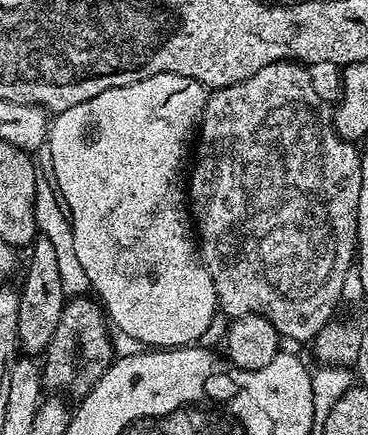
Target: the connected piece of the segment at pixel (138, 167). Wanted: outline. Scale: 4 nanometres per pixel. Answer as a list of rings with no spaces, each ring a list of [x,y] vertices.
[[[156,74],[152,78],[144,78],[140,82],[132,82],[128,86],[120,86],[112,90],[104,90],[104,94],[96,94],[96,98],[88,98],[88,102],[80,102],[80,106],[72,106],[68,110],[57,113],[53,117],[52,123],[48,128],[48,149],[50,148],[50,160],[48,159],[48,168],[52,173],[53,183],[56,185],[57,194],[69,215],[69,220],[72,228],[73,241],[76,246],[77,259],[80,266],[84,266],[84,271],[88,274],[88,282],[92,289],[93,295],[104,305],[104,311],[108,317],[109,323],[115,329],[118,328],[126,336],[131,336],[134,340],[139,340],[139,345],[149,346],[154,350],[165,350],[168,348],[180,348],[183,346],[193,345],[195,342],[201,341],[202,335],[208,330],[208,326],[219,315],[220,309],[218,299],[216,298],[216,286],[212,286],[212,278],[208,274],[208,270],[202,264],[199,245],[196,243],[196,232],[192,227],[192,217],[188,207],[188,156],[186,160],[186,143],[191,143],[192,137],[195,135],[196,129],[199,127],[202,112],[206,108],[206,97],[208,89],[200,82],[196,82],[196,78],[184,78],[180,74]]]

